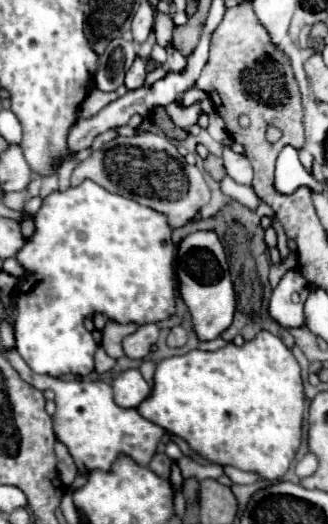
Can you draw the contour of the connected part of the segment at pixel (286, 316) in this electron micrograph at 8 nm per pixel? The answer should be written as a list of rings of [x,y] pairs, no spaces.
[[[287,272],[273,288],[269,314],[285,328],[299,328],[305,324],[303,304],[309,296],[309,284],[299,272]]]

